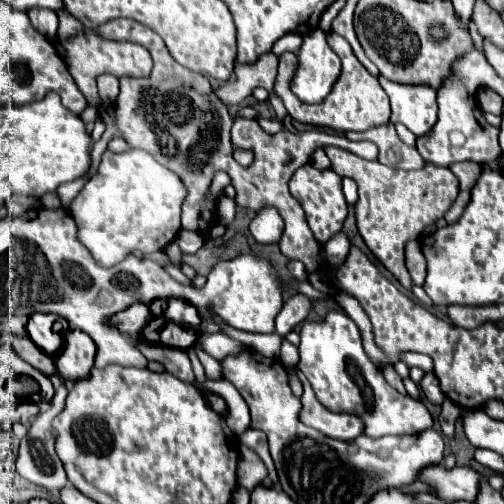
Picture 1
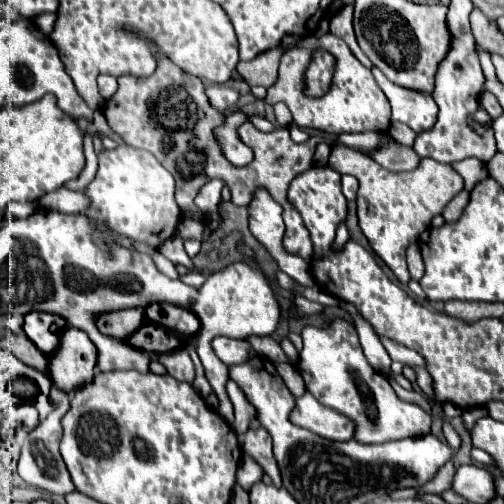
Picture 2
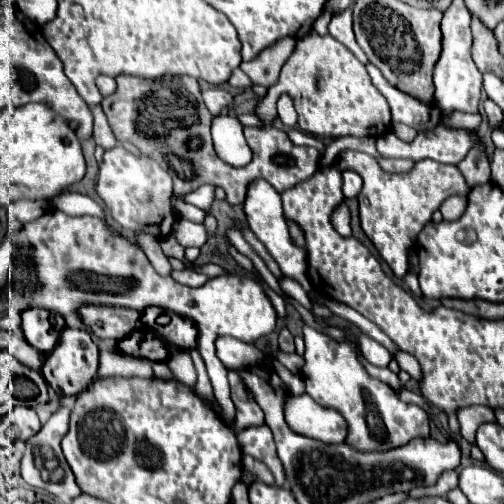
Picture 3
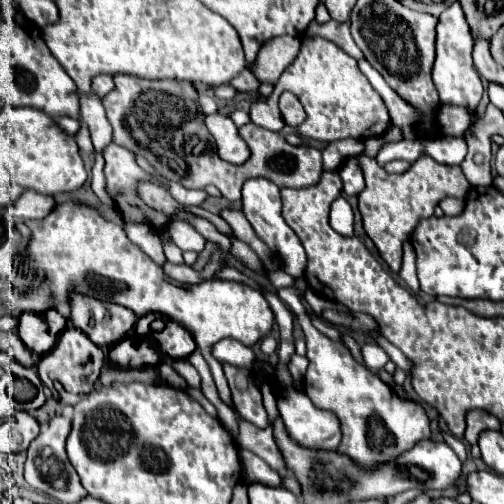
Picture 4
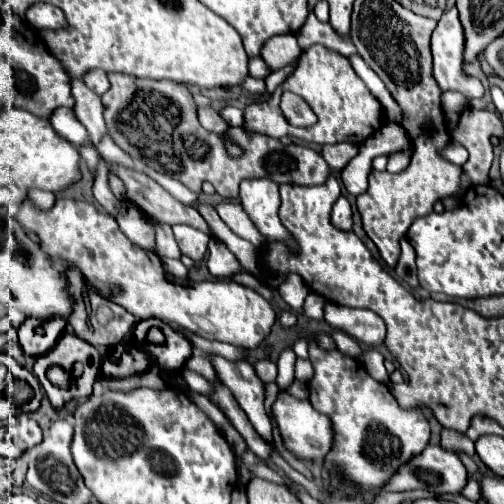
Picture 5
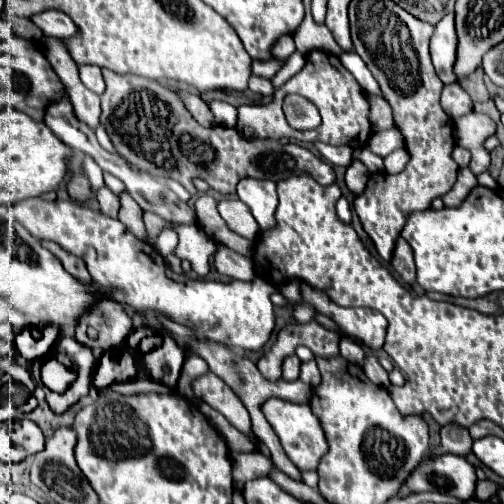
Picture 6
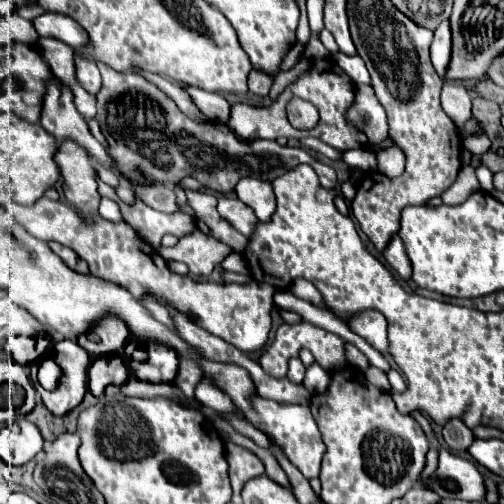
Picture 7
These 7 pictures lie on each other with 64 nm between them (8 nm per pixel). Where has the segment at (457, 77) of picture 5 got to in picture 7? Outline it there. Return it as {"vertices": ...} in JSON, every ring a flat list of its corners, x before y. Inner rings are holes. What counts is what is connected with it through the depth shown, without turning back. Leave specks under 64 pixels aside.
{"vertices":[[444,20,444,24,440,24,440,28,434,32,434,42,430,48,432,64,440,76,444,76,448,60,450,60,450,44,452,44,450,26,448,26,448,20]]}

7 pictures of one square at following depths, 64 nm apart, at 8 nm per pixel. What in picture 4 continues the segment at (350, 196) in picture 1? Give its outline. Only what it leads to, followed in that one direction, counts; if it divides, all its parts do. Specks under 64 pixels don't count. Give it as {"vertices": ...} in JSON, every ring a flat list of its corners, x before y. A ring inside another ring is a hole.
{"vertices":[[358,156,348,158,342,164,340,178,342,178,343,192,346,192,346,196,358,196,364,190,364,174,362,174,362,166,358,164]]}

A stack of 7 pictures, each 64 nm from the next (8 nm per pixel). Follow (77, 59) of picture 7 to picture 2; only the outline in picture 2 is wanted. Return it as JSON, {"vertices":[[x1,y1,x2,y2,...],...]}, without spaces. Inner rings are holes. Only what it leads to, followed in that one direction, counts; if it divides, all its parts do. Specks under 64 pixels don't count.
{"vertices":[[98,76,98,88,100,88,100,94,108,100,118,88,116,78,114,76]]}

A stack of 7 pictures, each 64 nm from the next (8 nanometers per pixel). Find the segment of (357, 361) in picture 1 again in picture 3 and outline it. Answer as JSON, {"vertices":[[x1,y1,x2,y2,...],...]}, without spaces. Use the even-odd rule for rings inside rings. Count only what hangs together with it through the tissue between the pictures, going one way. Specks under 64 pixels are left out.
{"vertices":[[304,326,304,368,302,378,306,382,306,394,320,406,334,408,348,422,346,444,358,452,392,450,408,444,418,437,430,436,430,418,420,406,406,404,398,394,384,382,368,376,356,358,354,344,340,344,324,332]]}

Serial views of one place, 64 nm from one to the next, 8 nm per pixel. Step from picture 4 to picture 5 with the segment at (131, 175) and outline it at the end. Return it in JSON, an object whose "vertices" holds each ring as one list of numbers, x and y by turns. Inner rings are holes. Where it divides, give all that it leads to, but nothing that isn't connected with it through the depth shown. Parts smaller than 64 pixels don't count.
{"vertices":[[108,134,102,136,102,140,98,142,96,150,98,150,98,154,104,156,106,160,110,160,110,162,118,162,118,164,122,164,122,166,132,168,132,158,130,158,126,152,122,152,122,150,112,142,112,138,110,138]]}

